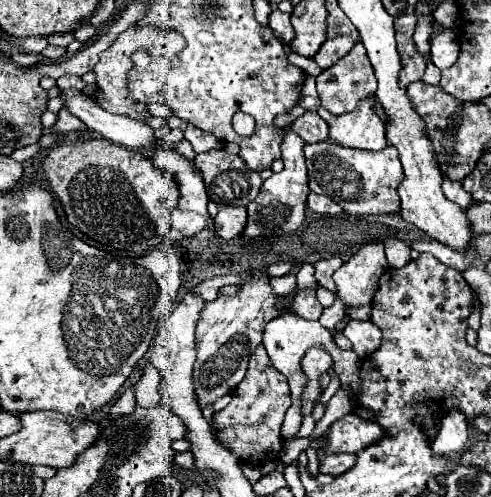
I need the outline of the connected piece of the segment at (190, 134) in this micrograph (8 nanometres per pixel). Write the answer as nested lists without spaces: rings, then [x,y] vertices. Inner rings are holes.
[[[188,124],[184,129],[184,138],[190,142],[197,154],[224,147],[224,143],[216,139],[214,135],[202,131],[191,124]]]

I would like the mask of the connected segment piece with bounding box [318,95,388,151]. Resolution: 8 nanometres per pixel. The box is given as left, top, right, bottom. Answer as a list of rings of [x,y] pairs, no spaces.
[[[374,95],[362,99],[358,107],[346,115],[334,117],[324,107],[318,109],[318,115],[330,125],[330,137],[344,145],[354,149],[366,149],[366,151],[380,151],[388,145],[386,139],[386,127],[382,117],[374,111]]]

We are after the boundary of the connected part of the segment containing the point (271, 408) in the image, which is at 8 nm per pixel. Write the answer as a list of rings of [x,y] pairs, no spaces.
[[[260,345],[250,357],[246,377],[236,387],[230,405],[224,407],[222,411],[216,411],[212,417],[212,423],[216,427],[218,439],[242,463],[264,465],[270,459],[274,461],[280,457],[280,451],[282,451],[280,427],[288,407],[290,407],[288,381],[284,379],[284,375],[280,375],[280,371],[276,371],[276,367],[272,367],[272,363],[268,363],[268,353]]]

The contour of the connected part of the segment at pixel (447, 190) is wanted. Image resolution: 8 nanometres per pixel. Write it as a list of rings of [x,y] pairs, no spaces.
[[[444,179],[442,183],[442,191],[446,195],[446,199],[458,203],[462,209],[468,209],[468,205],[472,203],[470,195],[462,189],[462,183],[460,181],[450,181],[450,179]]]

